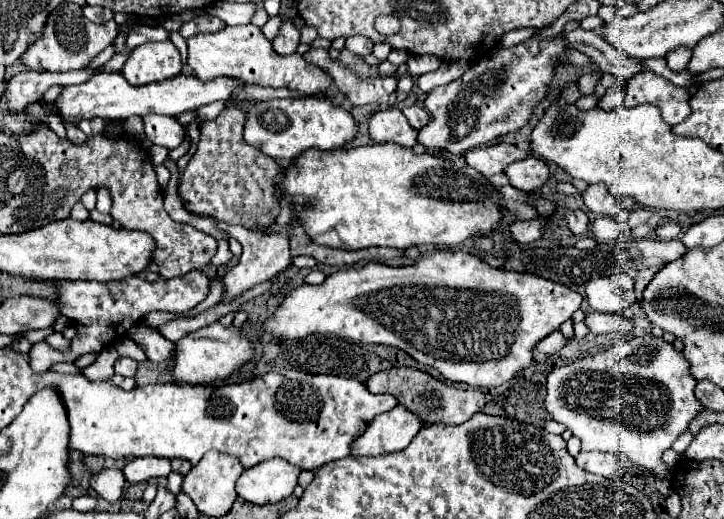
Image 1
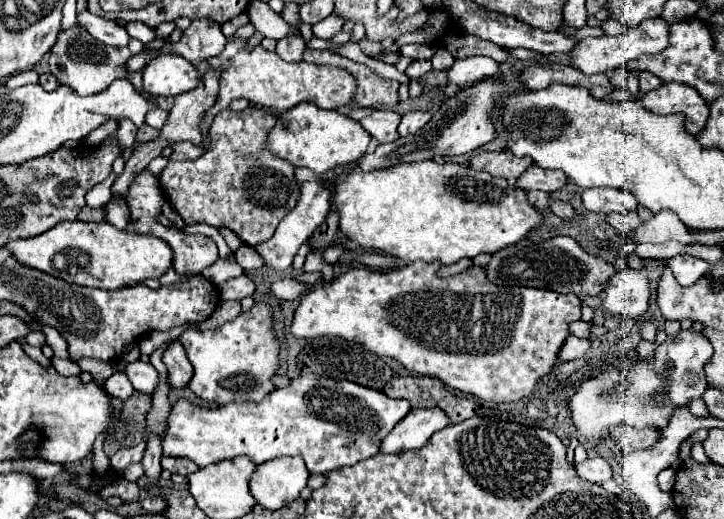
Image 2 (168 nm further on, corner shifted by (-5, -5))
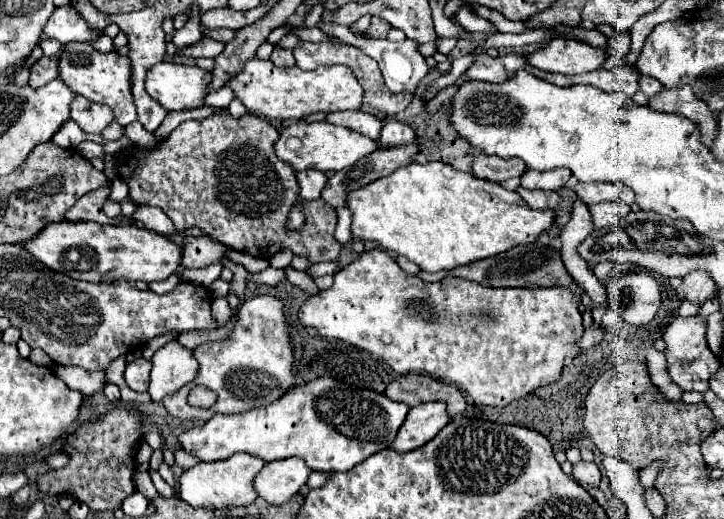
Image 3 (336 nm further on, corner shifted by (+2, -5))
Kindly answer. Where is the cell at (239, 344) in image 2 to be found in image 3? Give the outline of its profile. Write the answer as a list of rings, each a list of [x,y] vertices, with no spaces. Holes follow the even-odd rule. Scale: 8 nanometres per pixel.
[[[255,296],[251,300],[245,300],[239,310],[239,322],[233,334],[221,342],[201,344],[193,352],[201,364],[197,378],[191,384],[177,390],[175,394],[165,396],[161,400],[165,410],[175,418],[181,418],[181,420],[195,418],[201,422],[207,422],[217,412],[235,414],[235,412],[267,406],[279,400],[291,388],[295,388],[293,342],[289,336],[287,318],[283,314],[283,302],[277,296]],[[195,386],[207,386],[219,392],[217,404],[207,410],[191,408],[187,404],[187,394]]]

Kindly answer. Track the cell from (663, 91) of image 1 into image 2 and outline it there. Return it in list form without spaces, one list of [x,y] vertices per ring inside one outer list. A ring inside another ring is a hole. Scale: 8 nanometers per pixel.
[[[660,84],[656,90],[646,92],[640,98],[642,106],[654,114],[684,114],[686,132],[700,132],[700,128],[708,120],[708,104],[706,100],[686,84]]]

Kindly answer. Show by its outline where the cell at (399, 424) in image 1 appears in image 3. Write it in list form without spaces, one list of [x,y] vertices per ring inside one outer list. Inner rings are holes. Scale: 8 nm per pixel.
[[[441,400],[411,408],[405,424],[401,426],[401,432],[397,434],[397,440],[393,442],[393,448],[399,452],[415,450],[433,440],[437,432],[449,422],[451,416],[447,414],[447,404]]]

